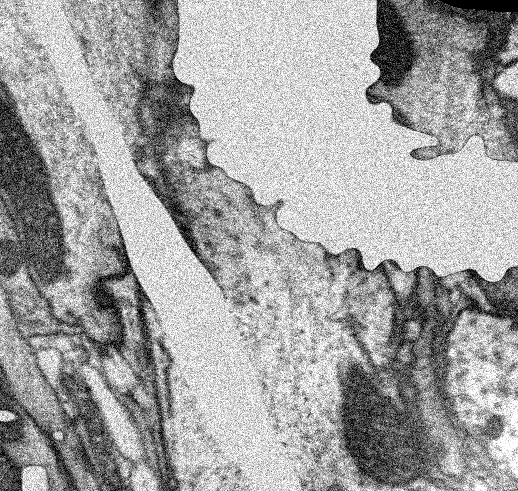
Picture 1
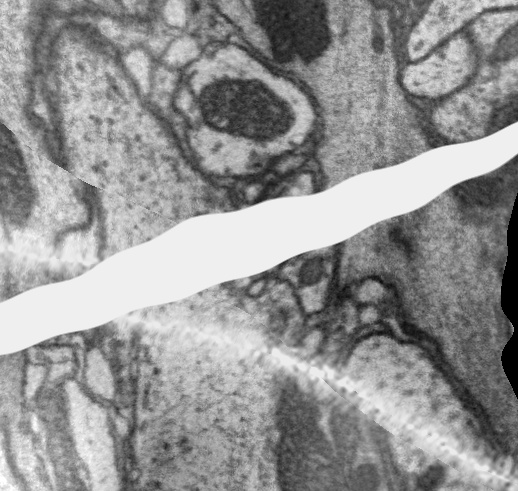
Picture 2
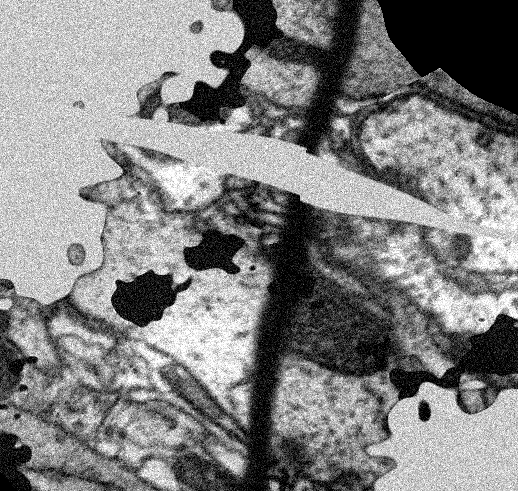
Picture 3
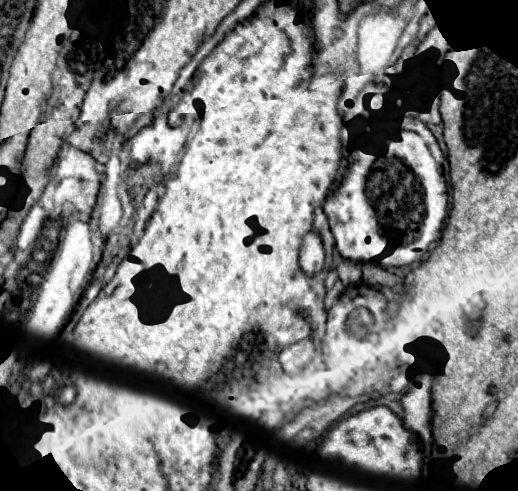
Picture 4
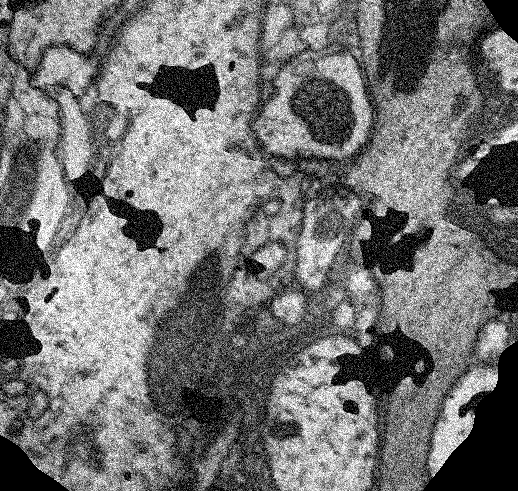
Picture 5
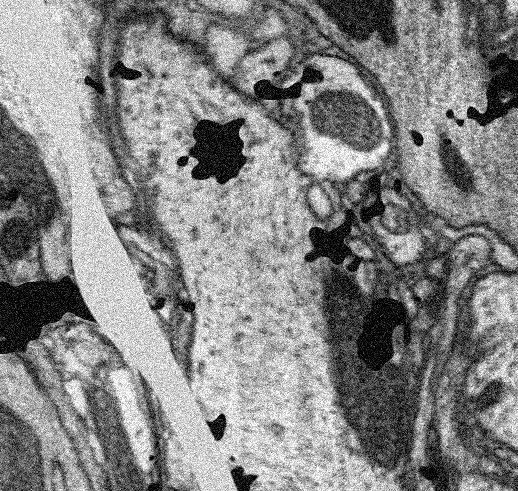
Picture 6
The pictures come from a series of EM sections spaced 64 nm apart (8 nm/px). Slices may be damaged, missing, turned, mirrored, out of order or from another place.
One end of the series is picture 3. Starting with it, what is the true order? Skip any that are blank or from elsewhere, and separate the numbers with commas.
3, 6, 4, 5, 2, 1

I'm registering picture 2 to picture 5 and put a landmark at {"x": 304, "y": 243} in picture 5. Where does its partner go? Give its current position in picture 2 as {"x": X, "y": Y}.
{"x": 303, "y": 289}

